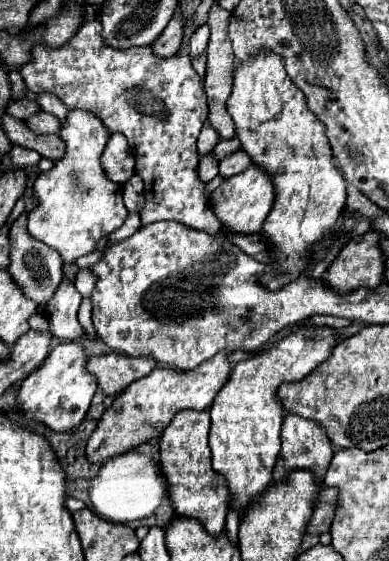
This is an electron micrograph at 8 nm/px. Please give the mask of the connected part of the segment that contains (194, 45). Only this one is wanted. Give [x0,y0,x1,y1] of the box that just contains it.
[189,25,209,57]

